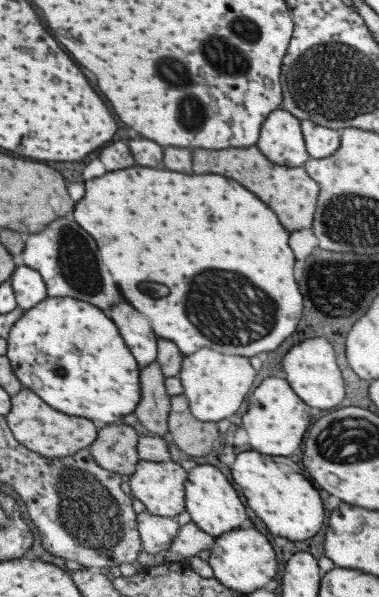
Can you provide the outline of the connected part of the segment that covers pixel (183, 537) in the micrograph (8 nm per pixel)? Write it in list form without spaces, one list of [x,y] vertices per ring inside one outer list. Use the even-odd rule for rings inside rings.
[[[191,521],[178,526],[177,534],[164,554],[164,562],[181,562],[184,557],[194,557],[209,549],[215,539],[198,529]]]

